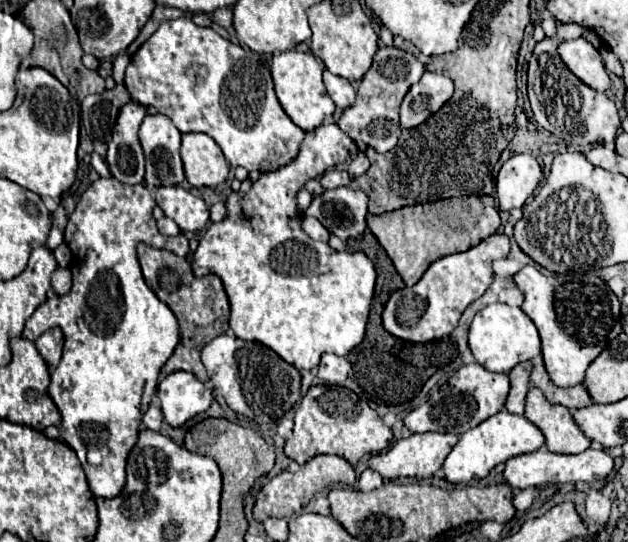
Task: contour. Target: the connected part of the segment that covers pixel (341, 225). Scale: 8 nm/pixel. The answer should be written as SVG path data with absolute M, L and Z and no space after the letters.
M337 187L313 199L305 213L317 217L321 225L339 239L357 239L367 227L367 195L359 189Z

